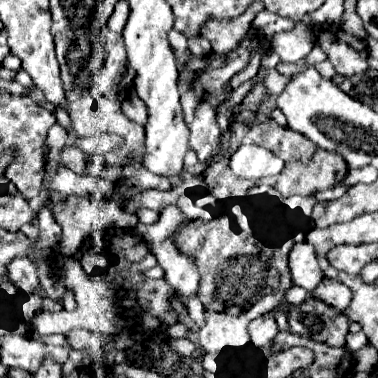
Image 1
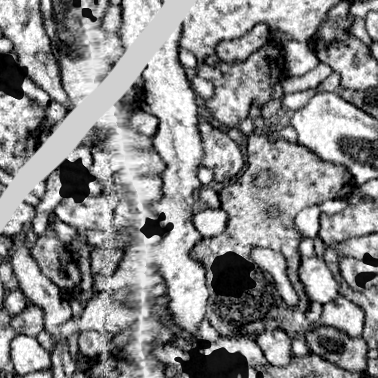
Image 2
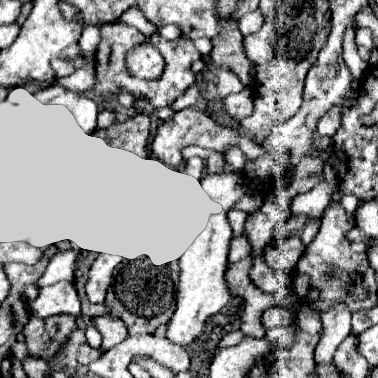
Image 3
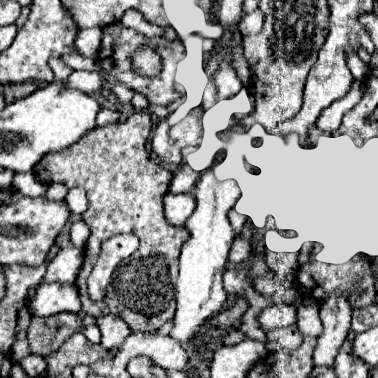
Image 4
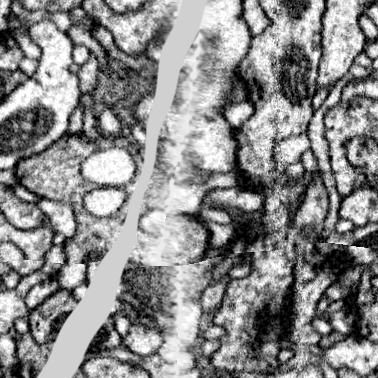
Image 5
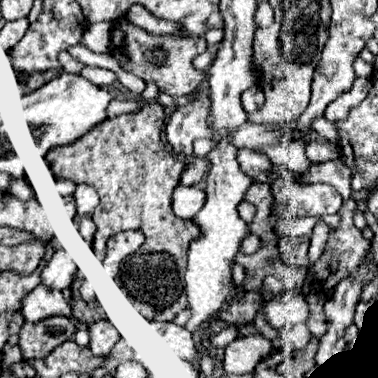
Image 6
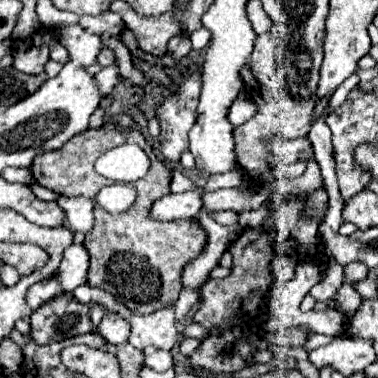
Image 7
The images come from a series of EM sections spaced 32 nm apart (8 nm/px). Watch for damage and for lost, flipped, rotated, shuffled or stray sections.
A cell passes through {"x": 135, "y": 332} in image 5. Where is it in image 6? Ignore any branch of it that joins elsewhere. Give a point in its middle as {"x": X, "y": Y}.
{"x": 103, "y": 336}

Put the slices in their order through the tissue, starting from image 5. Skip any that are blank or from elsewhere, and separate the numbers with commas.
5, 7, 1, 2, 6, 4, 3

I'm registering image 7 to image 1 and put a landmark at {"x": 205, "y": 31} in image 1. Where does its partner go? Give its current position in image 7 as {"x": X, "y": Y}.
{"x": 172, "y": 31}

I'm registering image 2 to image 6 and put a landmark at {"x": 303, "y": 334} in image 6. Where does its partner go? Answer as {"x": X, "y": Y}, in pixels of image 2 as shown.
{"x": 88, "y": 339}

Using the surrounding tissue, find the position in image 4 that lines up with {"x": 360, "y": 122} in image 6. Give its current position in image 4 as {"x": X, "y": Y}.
{"x": 353, "y": 127}

